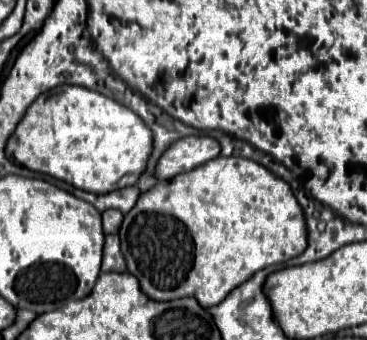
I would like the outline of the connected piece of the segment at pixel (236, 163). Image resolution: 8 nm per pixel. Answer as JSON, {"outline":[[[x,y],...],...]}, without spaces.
{"outline":[[[217,157],[193,171],[159,181],[125,215],[119,237],[127,269],[139,279],[143,293],[155,301],[195,297],[205,309],[219,305],[237,285],[243,285],[257,271],[285,263],[307,249],[303,209],[299,209],[287,181],[275,177],[257,161],[243,157]]]}

